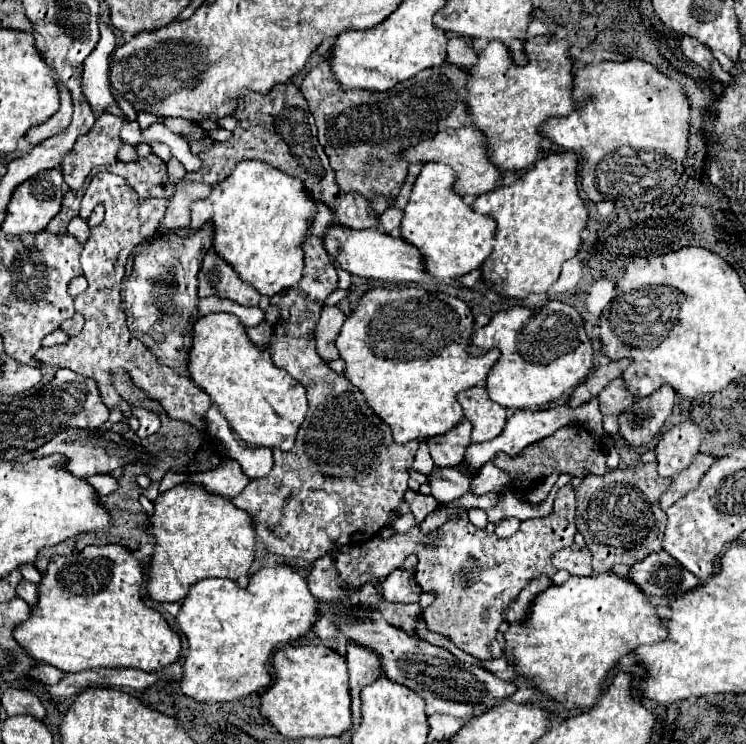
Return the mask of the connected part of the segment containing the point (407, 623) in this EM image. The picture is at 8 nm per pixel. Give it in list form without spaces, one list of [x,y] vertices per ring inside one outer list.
[[[379,602],[377,604],[379,612],[387,622],[391,622],[395,628],[401,628],[403,632],[415,636],[415,622],[417,622],[417,612],[419,604],[389,604],[389,602]]]

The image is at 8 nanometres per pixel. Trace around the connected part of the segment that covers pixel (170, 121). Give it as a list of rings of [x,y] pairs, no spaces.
[[[165,118],[165,126],[169,130],[173,130],[175,134],[185,136],[187,140],[205,140],[205,132],[197,124],[189,122],[189,120],[183,120],[183,118]]]

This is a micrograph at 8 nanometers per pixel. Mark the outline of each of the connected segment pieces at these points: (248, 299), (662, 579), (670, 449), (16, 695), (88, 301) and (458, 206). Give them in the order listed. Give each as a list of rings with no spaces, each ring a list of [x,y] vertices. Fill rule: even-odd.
[[[211,250],[203,258],[203,266],[199,270],[199,298],[219,296],[239,302],[243,306],[257,306],[261,294],[255,294],[251,286],[239,282],[231,266],[227,266],[221,258],[215,258]]]
[[[665,550],[635,562],[625,578],[629,578],[643,594],[667,598],[677,598],[699,584],[697,578],[689,570],[683,570],[683,566],[679,566]]]
[[[683,422],[667,430],[655,446],[657,474],[663,478],[677,476],[691,464],[693,456],[699,452],[699,444],[701,428],[693,422]]]
[[[9,688],[5,690],[3,698],[1,698],[1,704],[5,708],[5,712],[9,716],[17,716],[17,714],[29,714],[37,720],[43,720],[45,718],[45,708],[43,704],[39,702],[39,698],[29,692],[29,690],[17,690],[17,688]]]
[[[99,172],[93,176],[83,200],[81,200],[80,217],[87,220],[97,204],[105,208],[105,220],[101,226],[93,228],[81,254],[81,266],[83,266],[83,276],[87,278],[89,286],[87,290],[75,298],[75,310],[85,316],[85,326],[81,334],[69,338],[65,346],[51,346],[51,348],[41,348],[35,352],[35,360],[47,366],[57,366],[57,368],[67,368],[75,370],[81,376],[93,378],[97,382],[99,394],[103,404],[109,410],[121,410],[125,418],[135,416],[139,420],[139,438],[147,438],[159,430],[159,418],[155,412],[149,410],[133,410],[127,402],[123,402],[115,388],[111,386],[111,368],[123,368],[133,384],[145,392],[147,398],[157,400],[167,416],[175,420],[185,420],[191,422],[195,428],[203,430],[203,420],[201,416],[209,408],[207,394],[203,394],[187,376],[181,376],[177,370],[161,366],[157,358],[145,348],[143,342],[139,342],[129,330],[125,322],[125,312],[121,308],[121,282],[125,276],[125,262],[129,254],[135,250],[135,246],[141,246],[143,242],[151,240],[155,234],[155,226],[159,224],[159,218],[163,218],[163,206],[165,200],[157,198],[139,198],[135,190],[123,180],[121,176],[111,174],[111,172]]]
[[[439,162],[425,164],[413,184],[411,198],[403,208],[403,220],[399,226],[401,238],[421,252],[425,272],[441,282],[449,282],[477,270],[491,252],[495,236],[495,222],[483,214],[475,214],[461,196],[451,190],[451,182],[455,182],[455,174],[451,174],[447,166]]]

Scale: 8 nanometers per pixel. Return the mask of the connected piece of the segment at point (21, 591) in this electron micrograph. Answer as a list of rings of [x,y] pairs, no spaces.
[[[21,580],[17,586],[17,596],[23,598],[25,602],[29,602],[29,606],[37,604],[37,584],[31,584],[27,580]]]

